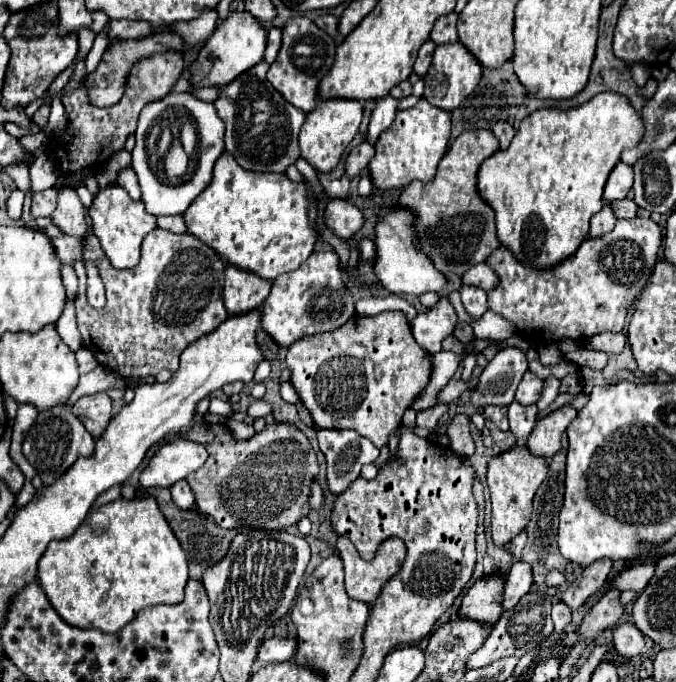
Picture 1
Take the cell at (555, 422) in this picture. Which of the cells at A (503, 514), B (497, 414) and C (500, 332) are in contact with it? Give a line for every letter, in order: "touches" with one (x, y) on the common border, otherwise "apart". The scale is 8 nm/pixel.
A: touches (535, 454)
B: apart
C: apart

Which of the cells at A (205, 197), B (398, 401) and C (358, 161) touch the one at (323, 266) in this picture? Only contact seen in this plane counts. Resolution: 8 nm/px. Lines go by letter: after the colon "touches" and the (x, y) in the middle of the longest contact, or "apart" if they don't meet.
A: touches (296, 268)
B: touches (322, 332)
C: apart

